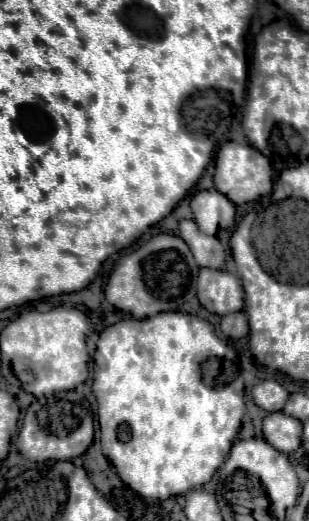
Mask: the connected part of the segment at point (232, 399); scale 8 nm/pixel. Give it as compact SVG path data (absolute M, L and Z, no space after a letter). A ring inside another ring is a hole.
M158 313L154 317L148 317L148 319L122 319L120 323L116 325L110 325L106 327L102 333L100 333L100 339L98 339L98 345L96 345L96 355L94 355L94 361L96 361L96 369L94 369L94 383L92 383L92 391L94 395L100 395L100 403L98 403L98 423L100 423L100 439L102 439L102 453L110 459L110 463L114 465L116 469L116 475L128 483L138 495L142 497L152 497L152 499L168 499L168 497L176 497L176 495L184 495L186 491L190 491L192 487L198 487L198 485L204 485L212 479L212 475L216 473L216 469L224 463L226 455L232 447L232 441L236 437L236 433L240 431L240 423L242 423L242 415L244 415L244 384L246 395L252 397L252 389L260 381L265 379L258 379L256 375L258 364L256 364L254 358L240 358L240 373L244 379L244 383L228 383L220 389L214 389L214 387L206 387L202 383L202 373L200 373L200 363L206 361L208 357L224 357L228 347L232 349L234 353L234 359L238 359L236 352L231 344L221 339L214 333L214 327L208 323L208 321L202 321L200 317L196 315L188 315L188 313Z

